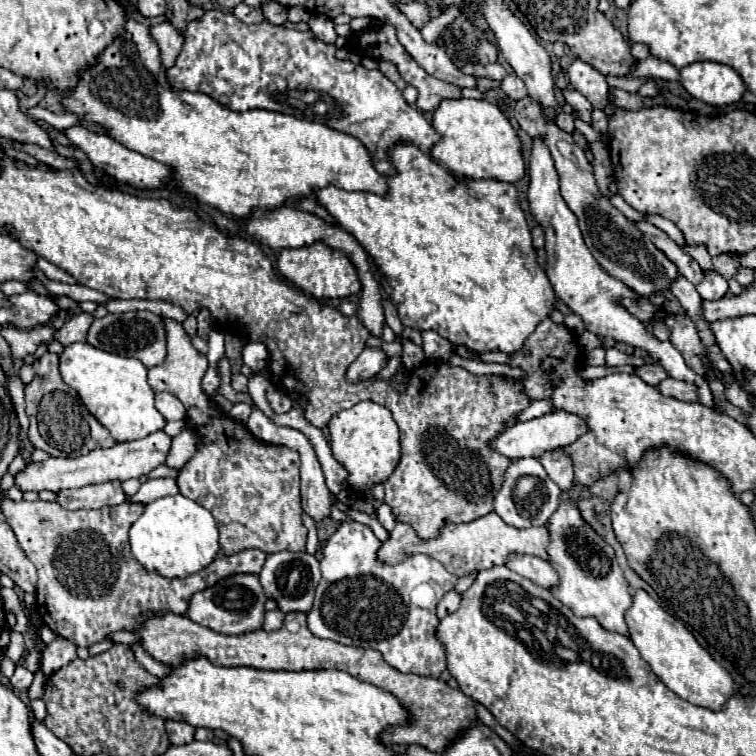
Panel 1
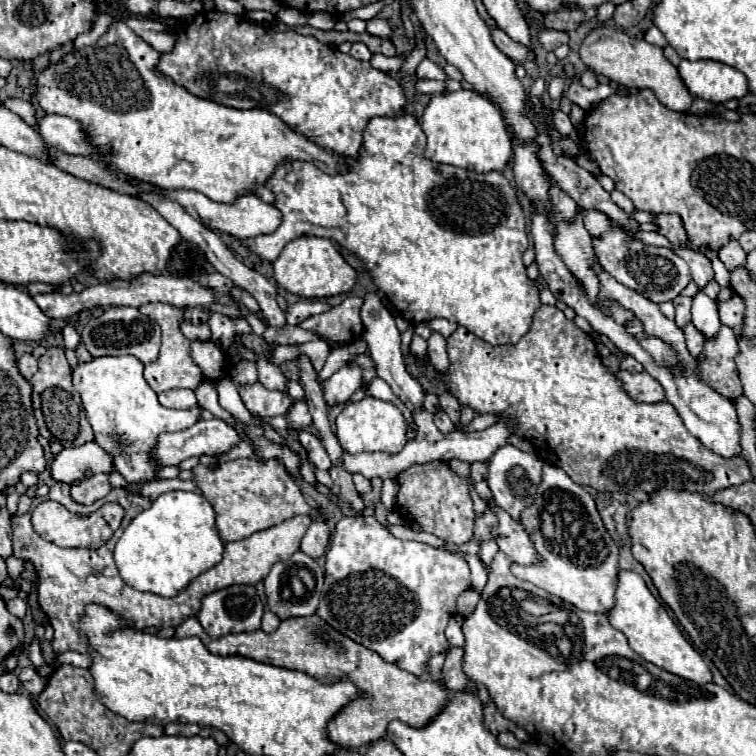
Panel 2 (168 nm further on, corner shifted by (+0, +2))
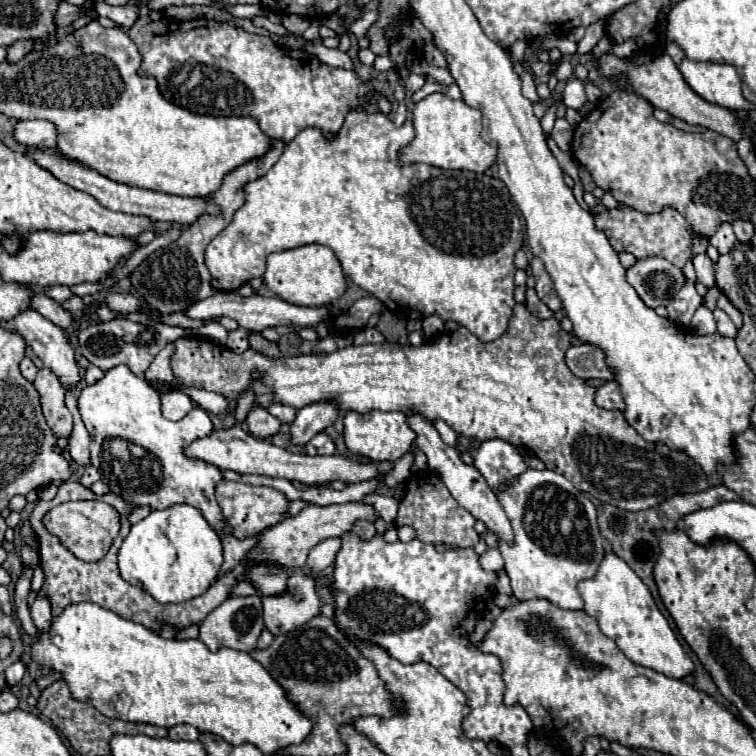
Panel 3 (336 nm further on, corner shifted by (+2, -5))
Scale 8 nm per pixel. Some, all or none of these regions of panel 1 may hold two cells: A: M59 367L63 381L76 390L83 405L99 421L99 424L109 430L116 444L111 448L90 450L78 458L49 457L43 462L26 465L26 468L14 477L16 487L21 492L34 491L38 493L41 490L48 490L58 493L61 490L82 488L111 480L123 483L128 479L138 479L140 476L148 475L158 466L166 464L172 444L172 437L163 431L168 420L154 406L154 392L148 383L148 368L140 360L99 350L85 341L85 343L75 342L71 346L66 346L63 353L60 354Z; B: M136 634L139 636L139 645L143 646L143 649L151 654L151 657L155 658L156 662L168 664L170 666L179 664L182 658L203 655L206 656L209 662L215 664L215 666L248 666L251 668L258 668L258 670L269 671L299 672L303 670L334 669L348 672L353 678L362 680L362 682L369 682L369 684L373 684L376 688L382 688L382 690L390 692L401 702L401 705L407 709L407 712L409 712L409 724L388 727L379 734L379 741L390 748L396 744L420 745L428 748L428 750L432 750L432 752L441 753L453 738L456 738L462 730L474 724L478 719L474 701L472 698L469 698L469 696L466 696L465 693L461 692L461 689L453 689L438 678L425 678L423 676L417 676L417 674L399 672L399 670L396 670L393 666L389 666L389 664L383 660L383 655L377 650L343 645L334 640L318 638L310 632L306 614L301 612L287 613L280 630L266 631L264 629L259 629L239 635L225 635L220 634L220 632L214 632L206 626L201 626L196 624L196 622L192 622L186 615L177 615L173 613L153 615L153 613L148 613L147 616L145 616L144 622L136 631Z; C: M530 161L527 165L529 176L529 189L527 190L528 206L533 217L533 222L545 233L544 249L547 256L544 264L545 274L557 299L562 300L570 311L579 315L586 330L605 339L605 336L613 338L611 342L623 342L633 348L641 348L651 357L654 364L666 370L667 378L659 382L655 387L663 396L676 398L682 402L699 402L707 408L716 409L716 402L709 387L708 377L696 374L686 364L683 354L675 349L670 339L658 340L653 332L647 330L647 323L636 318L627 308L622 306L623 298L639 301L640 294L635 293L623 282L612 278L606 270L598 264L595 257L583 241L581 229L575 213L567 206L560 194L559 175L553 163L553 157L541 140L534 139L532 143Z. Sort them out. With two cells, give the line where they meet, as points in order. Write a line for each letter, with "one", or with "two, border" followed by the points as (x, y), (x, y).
A: two, border (162, 431), (152, 431), (139, 439), (116, 443)
B: one
C: two, border (667, 377), (670, 376), (674, 379), (689, 381), (696, 390), (697, 400)

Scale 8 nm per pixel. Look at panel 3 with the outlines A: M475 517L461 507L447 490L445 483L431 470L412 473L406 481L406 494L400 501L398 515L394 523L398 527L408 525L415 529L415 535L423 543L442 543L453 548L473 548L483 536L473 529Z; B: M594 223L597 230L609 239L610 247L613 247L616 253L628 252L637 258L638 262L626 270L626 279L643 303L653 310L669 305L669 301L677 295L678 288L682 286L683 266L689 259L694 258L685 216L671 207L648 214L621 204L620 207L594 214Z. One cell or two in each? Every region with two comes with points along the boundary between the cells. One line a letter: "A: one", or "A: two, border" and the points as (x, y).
A: one
B: two, border (638, 260), (656, 255), (666, 258), (681, 269)

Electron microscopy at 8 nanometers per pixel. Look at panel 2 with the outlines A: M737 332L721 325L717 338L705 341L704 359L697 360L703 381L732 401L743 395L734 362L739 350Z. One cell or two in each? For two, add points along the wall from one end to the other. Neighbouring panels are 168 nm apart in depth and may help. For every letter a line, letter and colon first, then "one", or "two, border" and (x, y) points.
A: one

